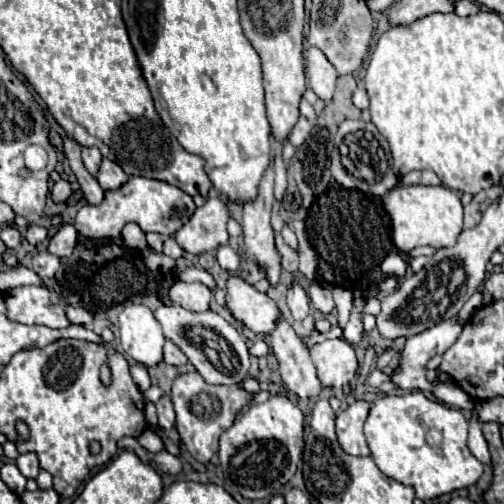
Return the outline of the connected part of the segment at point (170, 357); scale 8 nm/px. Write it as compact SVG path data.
M165 339L165 347L163 347L163 361L169 365L185 365L187 359L185 355L181 355L179 347L173 347L173 343L169 343L169 339Z

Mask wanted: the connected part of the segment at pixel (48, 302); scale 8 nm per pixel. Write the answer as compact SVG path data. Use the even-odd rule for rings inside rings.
M17 287L5 295L5 303L11 321L23 325L45 325L51 329L65 329L71 325L67 319L67 303L47 287Z

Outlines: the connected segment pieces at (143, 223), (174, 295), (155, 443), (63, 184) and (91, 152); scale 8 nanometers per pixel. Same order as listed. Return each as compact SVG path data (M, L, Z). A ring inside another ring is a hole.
M129 177L119 189L105 191L105 197L99 205L85 205L79 209L75 217L75 227L83 237L89 239L115 239L121 235L127 223L137 223L145 233L161 233L161 235L175 235L193 215L195 205L193 199L173 187L169 183L147 179L147 177Z
M175 281L175 285L169 289L169 297L173 303L191 309L191 311L207 311L211 301L211 291L203 283L185 283Z
M145 429L145 431L137 437L137 441L139 441L142 447L152 453L158 453L165 448L162 440L150 429Z
M59 179L59 181L53 185L51 197L53 197L53 201L55 201L55 203L63 203L63 201L67 201L67 197L69 197L71 193L73 193L73 191L71 191L71 185L69 185L69 181L65 181L65 179Z
M83 147L83 163L91 175L97 175L99 163L101 163L101 153L97 147Z

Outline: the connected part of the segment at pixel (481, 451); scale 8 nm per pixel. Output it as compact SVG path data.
M473 415L473 419L469 421L469 449L471 453L485 465L491 467L491 455L489 455L489 449L487 449L487 443L485 443L485 437L481 433L481 423L477 421L477 417Z

